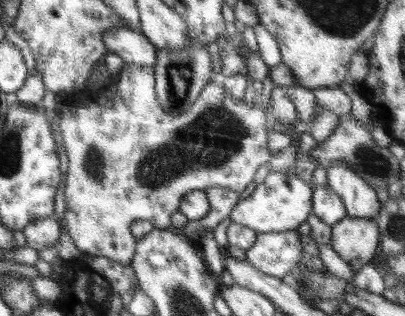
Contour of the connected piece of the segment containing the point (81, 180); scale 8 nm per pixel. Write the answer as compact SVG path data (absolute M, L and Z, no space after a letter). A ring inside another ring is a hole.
M126 63L115 79L111 79L107 83L107 87L103 87L103 91L96 94L85 95L80 91L73 91L67 95L60 95L57 98L62 103L61 118L59 119L59 131L65 142L65 151L69 158L69 167L67 175L65 175L65 212L61 221L67 233L73 239L75 247L85 255L99 256L117 263L129 266L134 258L136 250L136 237L132 234L130 225L137 220L150 221L157 228L171 228L171 216L178 211L181 200L193 190L204 190L213 187L227 187L233 191L241 193L241 199L246 198L246 192L250 189L257 169L268 163L272 155L267 147L267 115L263 110L259 109L256 103L249 105L243 99L236 100L229 91L224 87L222 79L214 79L209 81L201 90L199 97L191 104L191 107L180 114L168 114L157 101L155 91L154 70L149 66L142 66L132 63Z

